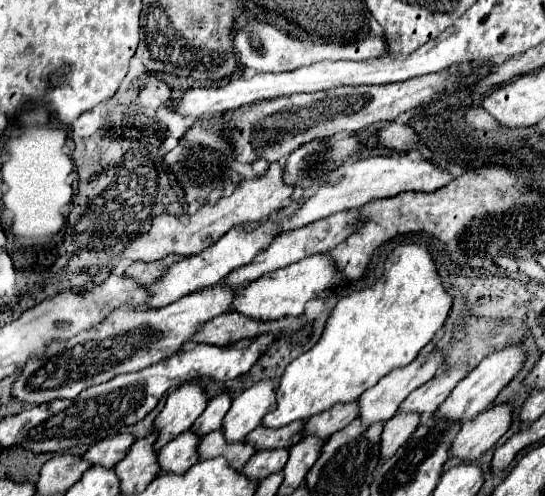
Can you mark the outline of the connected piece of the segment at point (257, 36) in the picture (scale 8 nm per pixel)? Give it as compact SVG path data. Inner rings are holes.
M253 20L241 30L233 34L233 48L239 56L239 62L243 66L253 68L255 72L291 72L301 66L311 66L323 60L365 60L365 58L377 58L385 54L385 42L377 36L371 36L371 42L363 44L309 44L303 46L301 40L293 40L285 36L277 26L261 20Z

